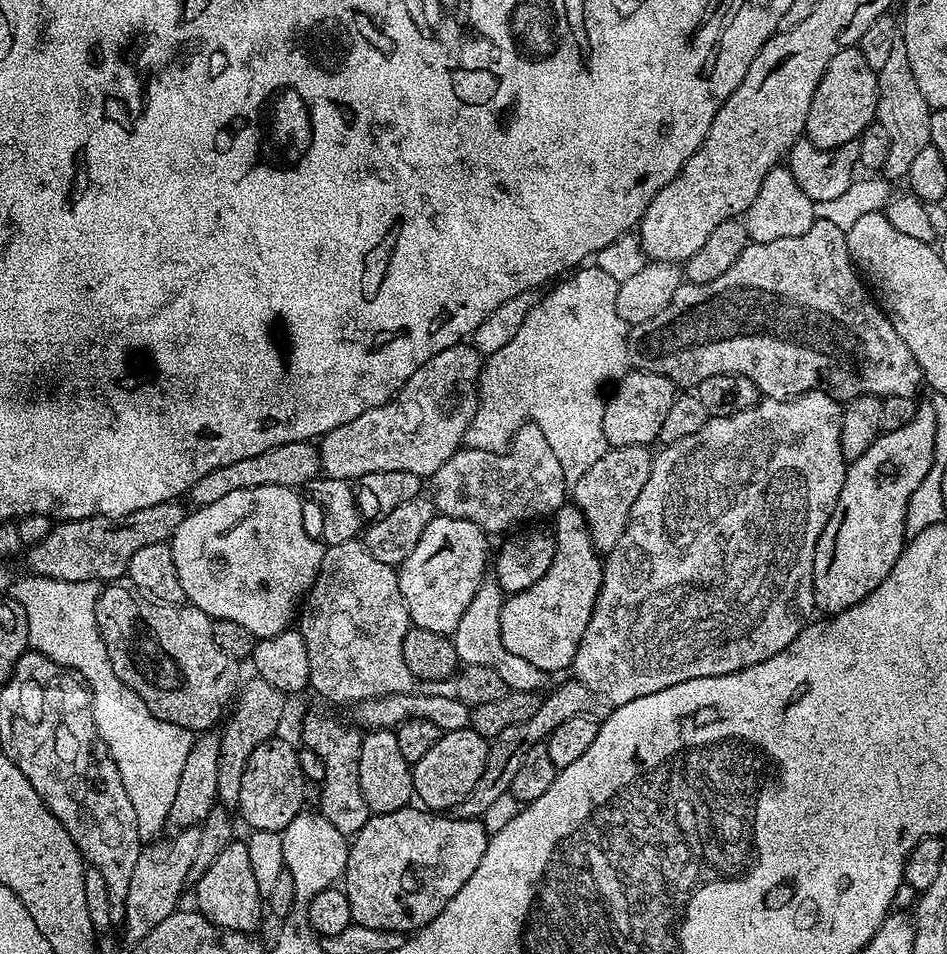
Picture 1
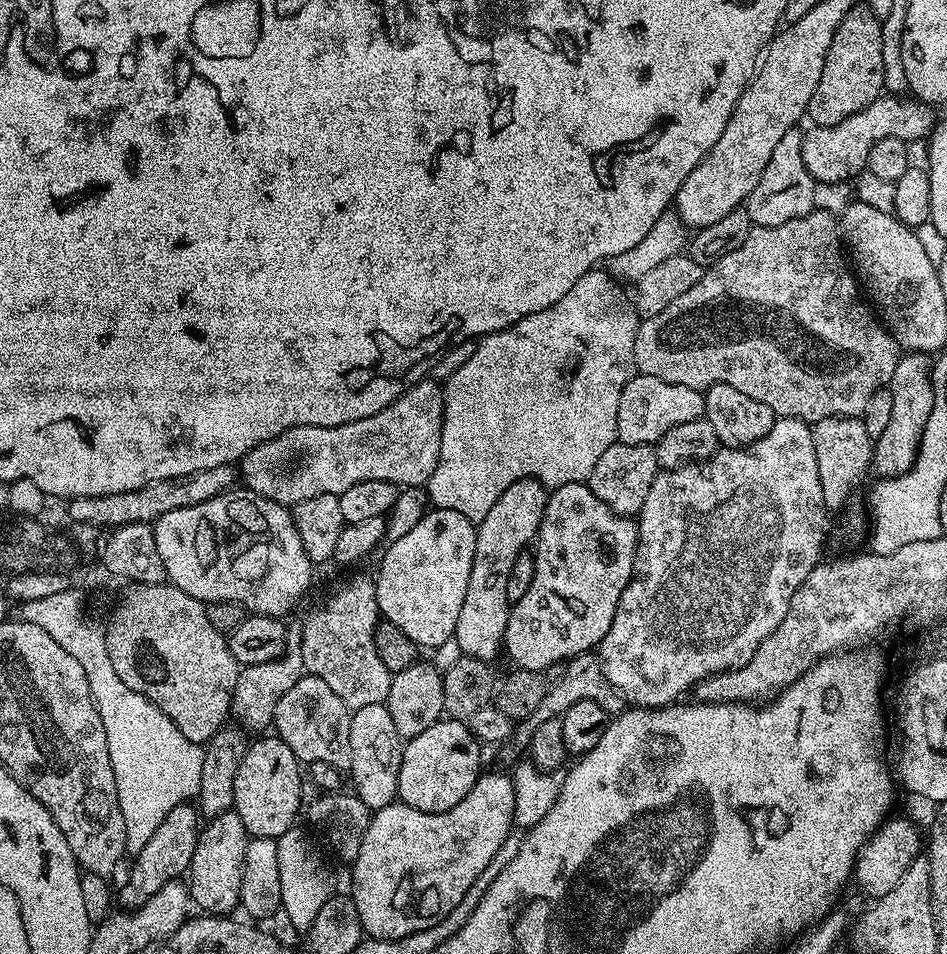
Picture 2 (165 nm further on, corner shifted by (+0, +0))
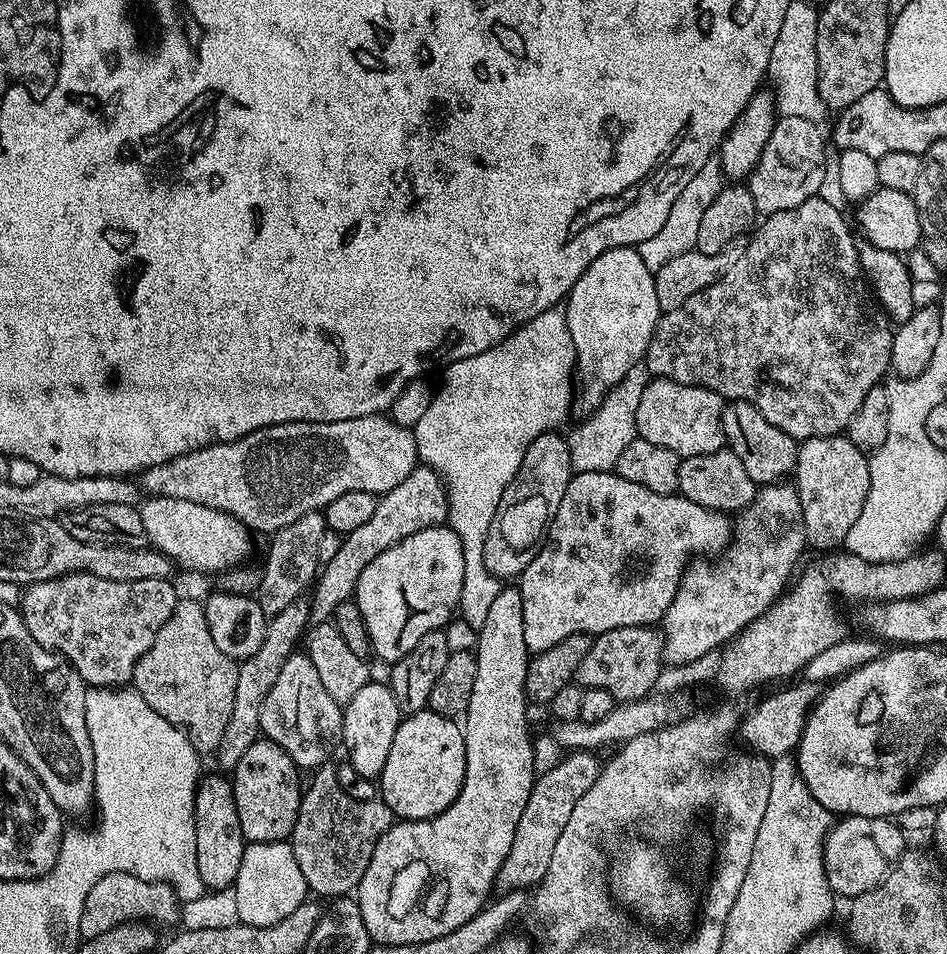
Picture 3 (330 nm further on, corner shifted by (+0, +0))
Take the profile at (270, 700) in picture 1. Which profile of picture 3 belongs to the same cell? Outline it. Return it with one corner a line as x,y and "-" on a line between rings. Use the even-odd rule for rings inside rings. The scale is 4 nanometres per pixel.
418,466
406,478
406,482
398,482
394,490
383,493
374,506
374,514
358,530
350,530
348,536
341,539
338,554
330,558
319,569
318,575
310,589
310,616
313,621
324,622
331,617
335,608
342,602
353,599
358,586
358,578
362,578
362,570
378,558
390,546
402,542
402,538
410,538
410,534
418,534
418,530
441,527
448,518
448,490
440,475
433,468

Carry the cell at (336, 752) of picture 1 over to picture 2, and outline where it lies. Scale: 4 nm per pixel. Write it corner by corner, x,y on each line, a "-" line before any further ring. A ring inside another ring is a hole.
305,674
301,680
294,682
294,686
290,686
290,690
286,690
286,694
282,694
276,707
274,732
305,765
330,762
330,766
347,773
350,769
351,717
352,712
342,698
338,698
338,694
334,694
322,678

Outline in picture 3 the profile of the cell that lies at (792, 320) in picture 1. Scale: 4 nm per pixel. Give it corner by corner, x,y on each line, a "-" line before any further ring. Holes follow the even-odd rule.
817,194
802,202
802,206
794,206
794,210
782,210
765,215
759,221
755,231
751,233
742,258
738,258
738,262
734,262
734,266
730,266
730,270
726,270
726,274
722,274
718,282
706,286
706,290
698,290
694,298
686,298
682,306
661,315
658,326
648,343
648,352
643,359
648,364
651,375
661,380
673,380
679,384
693,384
695,388
709,388
711,392
716,392
729,401
750,402
750,406
757,408
762,418
766,418
766,422
774,422
778,430
790,434
797,442
809,440
815,436
834,436
843,433
847,429
850,418
854,418
854,410
862,406
862,398
866,398
868,391
877,387
885,379
884,371
887,373
892,363
894,331
889,317
874,299
868,287
868,281
860,270
858,240
850,224
848,229
844,214
841,209
830,206
830,202
826,202

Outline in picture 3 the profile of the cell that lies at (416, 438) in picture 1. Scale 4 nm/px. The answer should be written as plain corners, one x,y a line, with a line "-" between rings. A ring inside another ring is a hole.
387,415
350,418
329,424
310,422
286,422
254,430
237,440
226,440
223,444
210,444
185,456
174,458
165,464
139,473
138,484
148,496
182,498
186,502
198,502
230,514
240,520
253,533
271,534
282,526
290,526
294,518
302,514
319,512
334,498
350,494
350,490
366,490
383,494
394,490
398,482
418,467
416,438
411,428
403,428

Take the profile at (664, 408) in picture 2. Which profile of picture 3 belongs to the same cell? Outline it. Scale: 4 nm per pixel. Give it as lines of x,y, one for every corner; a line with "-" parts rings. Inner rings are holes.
652,378
639,399
636,435
654,446
674,450
681,458
717,452
726,444
722,426
724,405
722,397
709,388

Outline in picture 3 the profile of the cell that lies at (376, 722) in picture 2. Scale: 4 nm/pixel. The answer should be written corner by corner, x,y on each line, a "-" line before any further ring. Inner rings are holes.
369,682
366,686
362,686
362,690
358,690
358,694
354,694
354,698
350,698
350,702
343,705
344,721
342,722
342,749
346,755
346,763
354,766
354,770
358,770
358,774
362,774
366,778
376,780
382,774
382,770
386,766
386,758
390,754
390,746
394,742
394,734
398,734
398,726
402,719
402,713
398,702
394,698
391,687
387,683
376,684

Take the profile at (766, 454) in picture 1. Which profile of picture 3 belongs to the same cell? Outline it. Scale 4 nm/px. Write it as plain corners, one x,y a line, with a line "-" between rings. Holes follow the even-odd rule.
795,483
763,485
751,506
735,517
732,543
716,561
711,564
711,559
696,558
684,569
680,588
662,621
665,661
669,665
688,663
715,653
739,636
784,596
803,552
802,502

